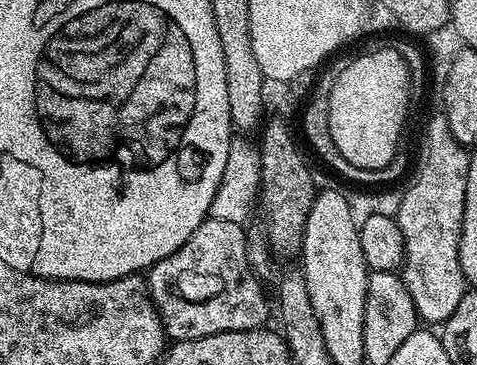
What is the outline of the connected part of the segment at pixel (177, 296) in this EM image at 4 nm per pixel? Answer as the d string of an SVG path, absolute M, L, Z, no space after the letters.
M207 218L203 224L196 226L192 238L188 238L188 242L184 242L184 246L180 246L180 250L176 250L168 258L156 262L148 269L150 299L154 301L154 309L157 310L158 317L162 320L162 326L165 328L167 337L169 337L171 341L208 338L208 334L224 334L232 330L252 330L253 328L261 328L267 323L266 296L262 293L262 285L264 284L263 281L255 275L253 269L250 268L248 254L246 253L247 235L247 229L236 222L222 222Z

